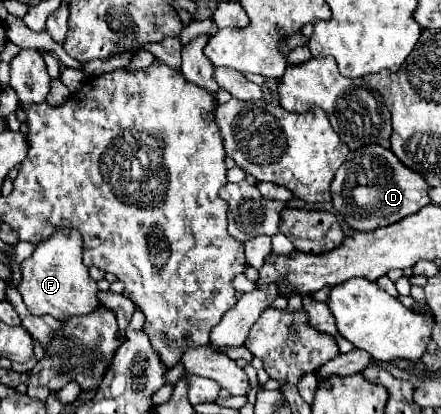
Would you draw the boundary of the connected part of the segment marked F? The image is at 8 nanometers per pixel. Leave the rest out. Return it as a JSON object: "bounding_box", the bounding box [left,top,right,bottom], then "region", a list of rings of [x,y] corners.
{"bounding_box":[18,231,100,321],"region":[[[56,231],[48,241],[40,243],[36,251],[22,263],[22,281],[18,285],[26,307],[32,315],[52,315],[58,321],[68,317],[88,315],[100,307],[98,285],[88,275],[88,267],[82,265],[82,237],[78,231]]]}

